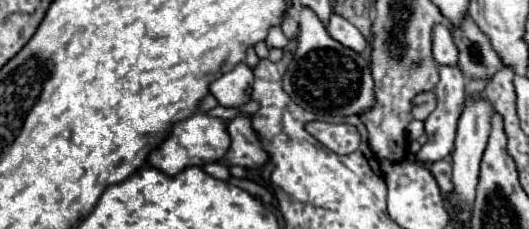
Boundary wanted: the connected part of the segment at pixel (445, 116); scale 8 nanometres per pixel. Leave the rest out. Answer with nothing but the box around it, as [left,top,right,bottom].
[408,66,466,162]

